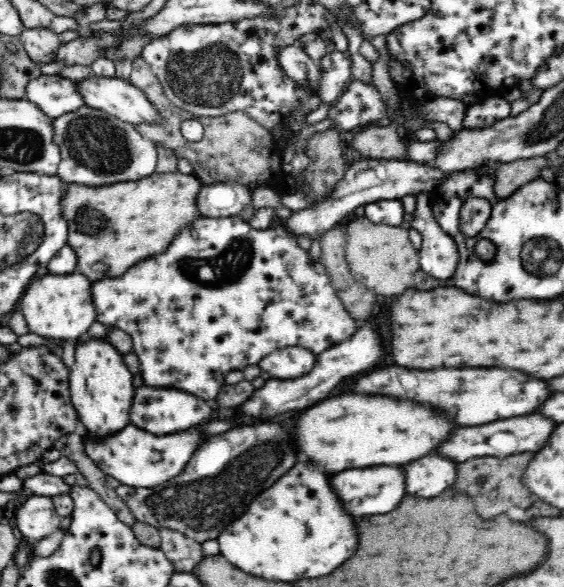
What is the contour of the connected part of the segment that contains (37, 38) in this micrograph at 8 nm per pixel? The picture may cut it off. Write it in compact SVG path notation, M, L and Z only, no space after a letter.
M25 29L20 35L20 40L35 65L53 63L53 57L59 51L57 34L48 29Z

